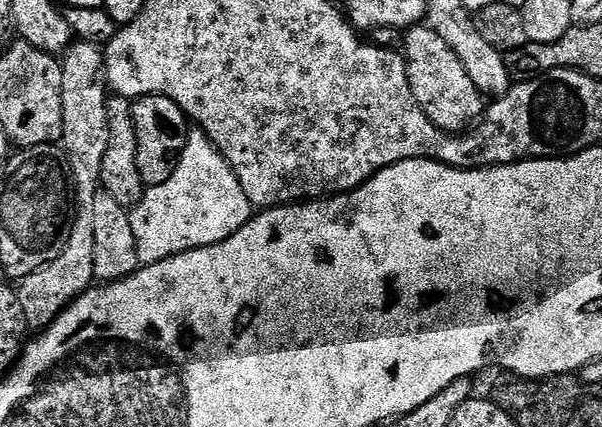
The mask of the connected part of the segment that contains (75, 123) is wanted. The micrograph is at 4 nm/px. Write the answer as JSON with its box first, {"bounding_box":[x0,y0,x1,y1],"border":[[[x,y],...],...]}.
{"bounding_box":[17,41,109,332],"border":[[[76,41],[70,47],[69,53],[62,59],[63,64],[63,136],[62,145],[71,149],[71,162],[69,158],[69,170],[77,179],[77,198],[82,209],[78,211],[75,219],[75,227],[69,236],[69,244],[65,244],[65,252],[57,256],[48,266],[44,266],[38,274],[30,274],[18,283],[17,291],[25,317],[28,320],[30,329],[35,332],[42,332],[55,321],[63,310],[66,310],[76,298],[91,289],[96,281],[93,258],[97,252],[97,235],[93,232],[93,218],[95,216],[95,199],[100,189],[100,175],[103,173],[103,157],[109,148],[109,120],[107,118],[107,99],[109,87],[107,85],[107,59],[104,51],[92,42]]]}

